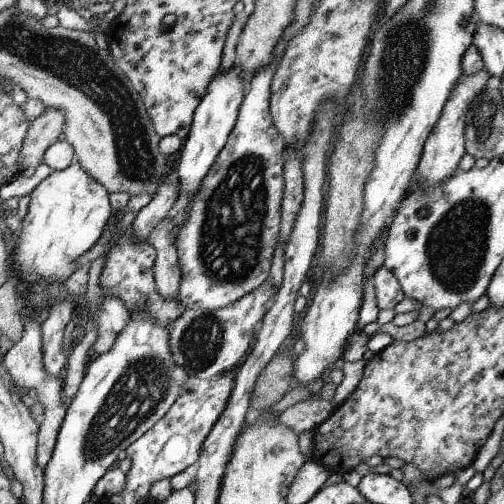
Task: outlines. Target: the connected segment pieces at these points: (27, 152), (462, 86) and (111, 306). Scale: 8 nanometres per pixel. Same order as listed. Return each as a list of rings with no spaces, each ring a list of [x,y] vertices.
[[[46,108],[35,118],[24,140],[21,154],[21,175],[29,177],[42,164],[44,152],[58,142],[65,124],[65,114],[60,109]]]
[[[482,67],[479,71],[472,74],[463,72],[454,88],[450,91],[450,96],[442,109],[442,114],[424,143],[417,166],[416,171],[421,176],[420,189],[423,192],[443,185],[458,168],[460,159],[465,153],[465,120],[471,100],[474,100],[475,96],[480,95],[485,90],[490,77],[491,74],[486,70],[486,67]]]
[[[102,295],[104,298],[98,314],[96,314],[96,328],[98,339],[91,348],[93,356],[107,353],[115,343],[118,335],[126,328],[130,314],[127,306],[114,295]]]

